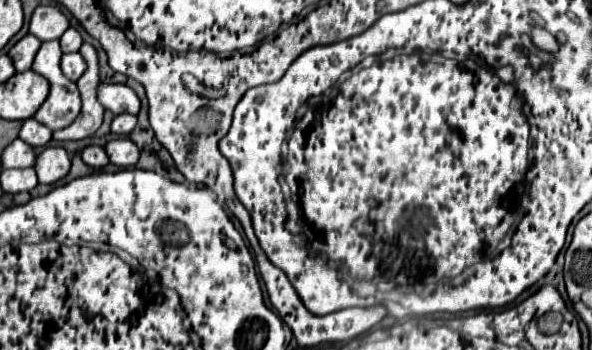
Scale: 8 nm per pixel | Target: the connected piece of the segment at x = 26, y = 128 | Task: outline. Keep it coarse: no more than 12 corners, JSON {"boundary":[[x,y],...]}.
{"boundary":[[33,117],[23,121],[19,139],[31,147],[51,141],[51,129]]}

